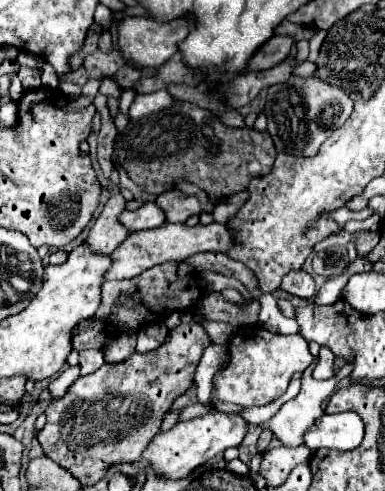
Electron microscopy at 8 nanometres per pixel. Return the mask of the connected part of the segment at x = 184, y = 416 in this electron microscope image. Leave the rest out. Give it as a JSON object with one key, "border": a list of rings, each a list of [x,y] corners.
{"border":[[[200,403],[190,405],[190,407],[186,407],[184,411],[180,411],[180,421],[190,421],[190,419],[194,419],[194,417],[206,415],[208,411],[210,411],[210,409],[208,409],[208,407],[204,407],[204,405],[200,405]]]}

